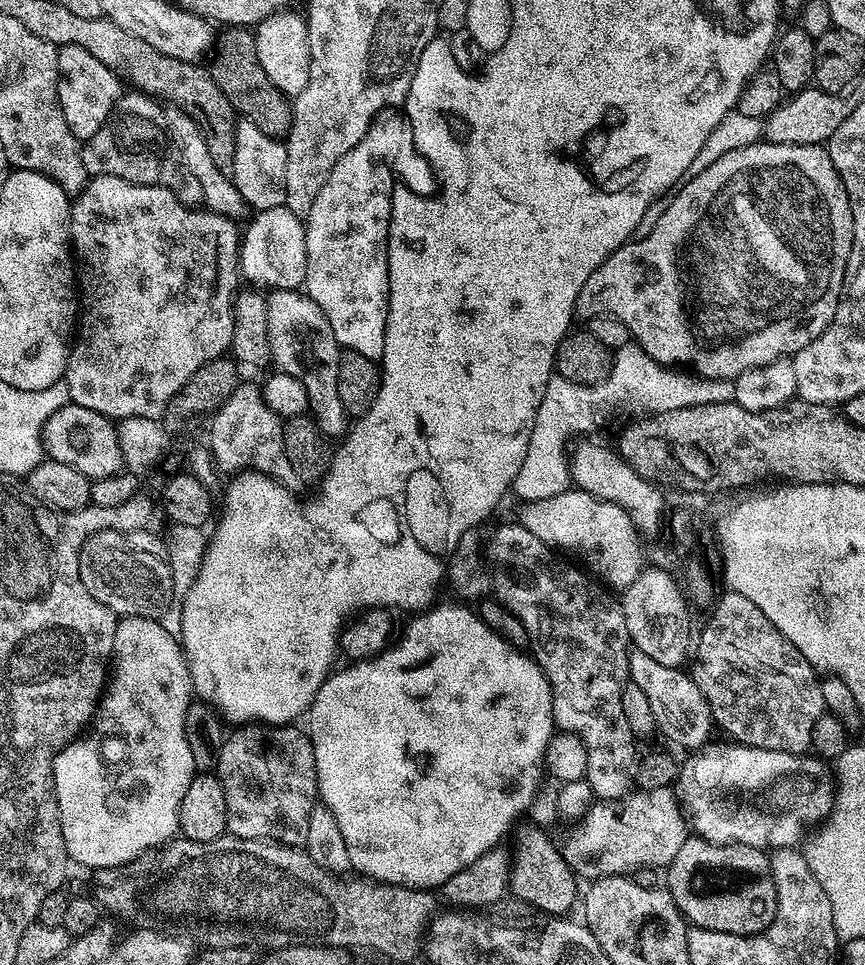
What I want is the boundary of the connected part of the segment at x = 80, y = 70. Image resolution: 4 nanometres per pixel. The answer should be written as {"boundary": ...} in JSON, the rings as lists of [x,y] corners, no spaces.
{"boundary":[[[66,46],[57,51],[58,78],[56,79],[56,97],[62,110],[62,118],[66,118],[66,126],[70,126],[70,134],[78,141],[94,138],[98,130],[110,118],[114,106],[120,101],[122,95],[122,81],[94,54],[82,50],[82,46]]]}

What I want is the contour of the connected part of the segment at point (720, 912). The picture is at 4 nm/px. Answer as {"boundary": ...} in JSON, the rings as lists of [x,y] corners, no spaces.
{"boundary":[[[693,835],[683,842],[678,854],[674,855],[674,860],[666,867],[666,873],[668,893],[689,925],[706,930],[718,930],[722,934],[753,936],[766,930],[774,922],[776,887],[772,877],[772,862],[765,849],[735,842],[718,845],[702,836]]]}

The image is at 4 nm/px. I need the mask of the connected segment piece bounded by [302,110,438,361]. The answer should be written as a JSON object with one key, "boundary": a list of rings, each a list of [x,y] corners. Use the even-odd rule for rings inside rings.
{"boundary":[[[385,110],[379,112],[372,119],[372,125],[362,134],[362,142],[354,146],[354,150],[346,150],[342,158],[338,158],[336,165],[330,170],[330,178],[326,178],[322,190],[318,190],[318,198],[314,198],[314,206],[310,206],[307,217],[304,220],[304,233],[306,234],[306,278],[302,285],[303,291],[315,302],[326,314],[326,322],[330,322],[330,330],[334,330],[334,338],[340,343],[341,349],[366,354],[366,358],[379,361],[384,355],[384,331],[388,325],[388,231],[390,230],[390,214],[392,213],[392,194],[394,185],[392,185],[392,175],[401,176],[403,187],[411,189],[423,196],[433,195],[437,191],[438,185],[435,176],[432,174],[432,168],[424,158],[420,156],[420,151],[416,148],[412,127],[408,117],[400,110]]]}

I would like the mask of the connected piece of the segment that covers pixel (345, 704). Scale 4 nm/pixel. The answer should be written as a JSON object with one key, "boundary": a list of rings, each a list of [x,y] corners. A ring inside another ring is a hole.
{"boundary":[[[455,602],[456,604],[440,604],[429,607],[423,614],[416,614],[411,617],[412,620],[408,624],[408,629],[393,643],[385,652],[378,654],[373,660],[357,660],[349,663],[349,668],[344,668],[333,671],[328,679],[324,681],[323,686],[318,690],[318,694],[314,698],[314,702],[310,702],[306,713],[306,731],[312,749],[314,750],[314,758],[316,759],[316,786],[318,789],[319,799],[322,804],[327,807],[334,818],[337,819],[338,827],[342,830],[342,836],[345,838],[346,849],[349,850],[350,862],[352,868],[359,873],[361,877],[377,881],[381,884],[396,884],[399,888],[415,888],[417,890],[436,890],[444,885],[448,879],[452,879],[454,874],[463,870],[466,866],[470,866],[475,859],[482,858],[484,854],[495,849],[500,839],[513,829],[517,823],[516,818],[532,804],[532,799],[536,796],[536,779],[542,775],[542,765],[544,764],[544,751],[547,744],[550,742],[554,733],[554,721],[552,719],[552,687],[546,678],[546,674],[540,668],[539,663],[527,651],[512,647],[499,632],[490,627],[485,620],[480,619],[475,611],[472,612],[471,607],[465,606],[463,603]]]}

